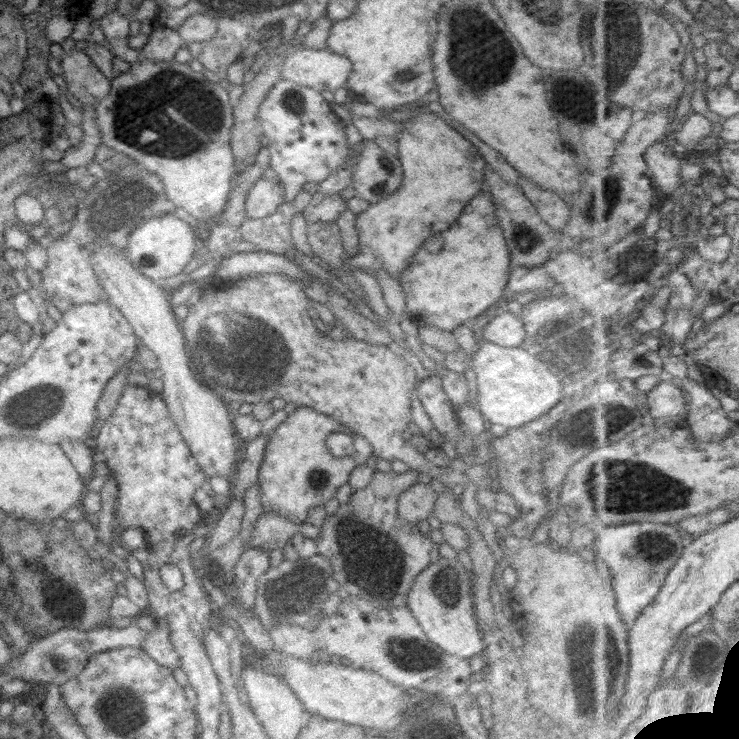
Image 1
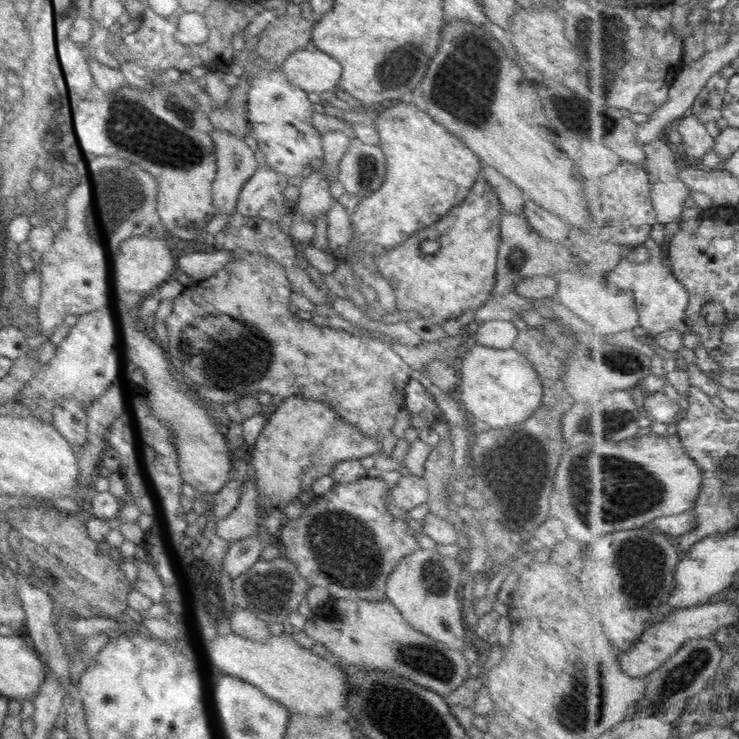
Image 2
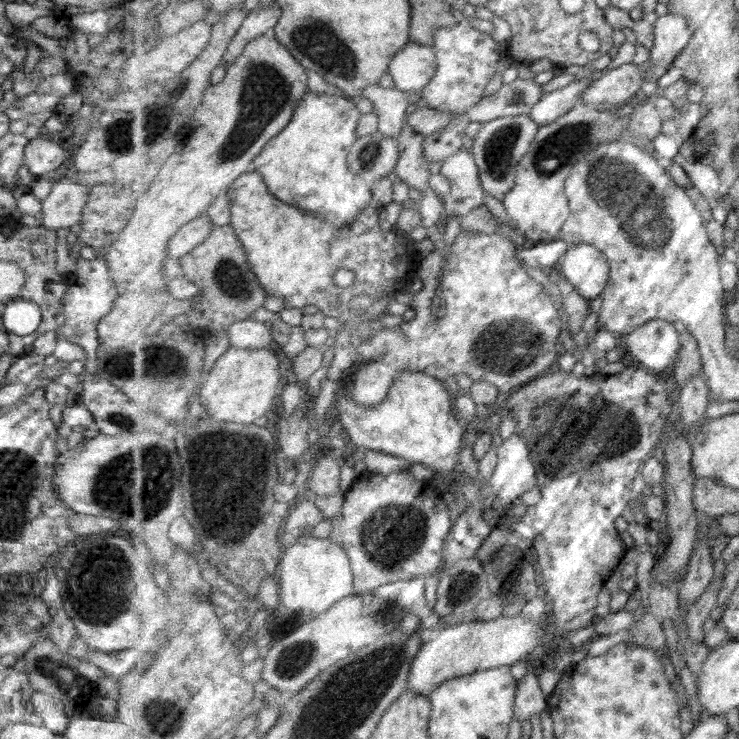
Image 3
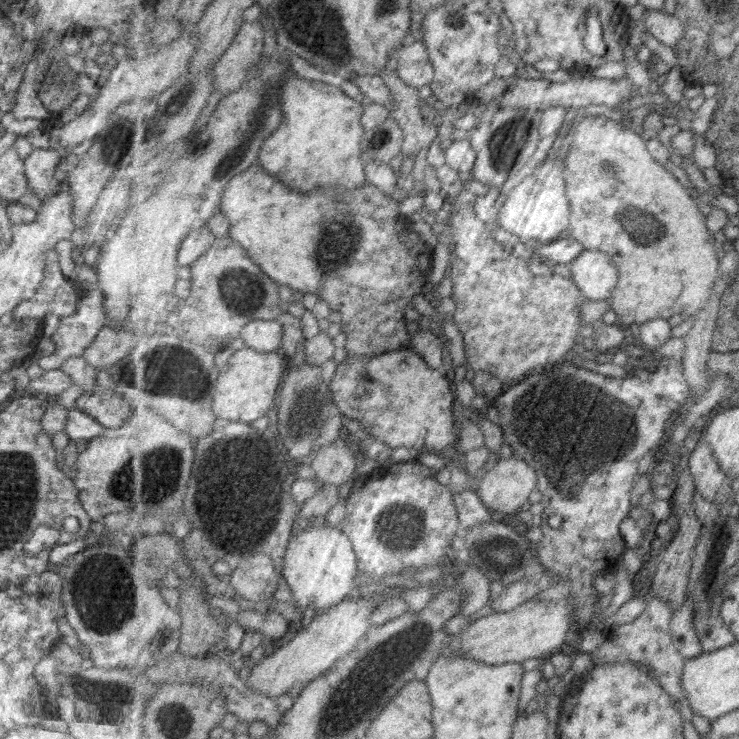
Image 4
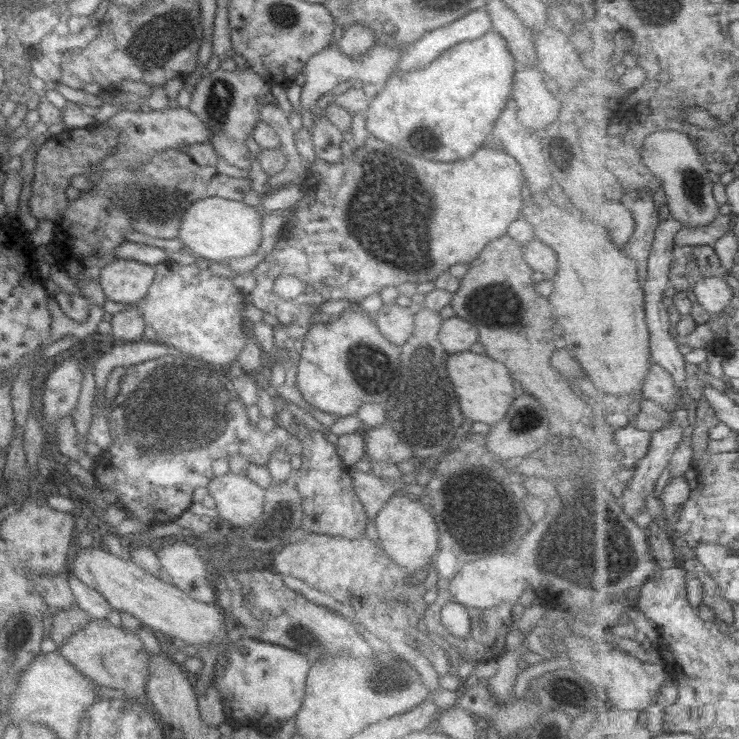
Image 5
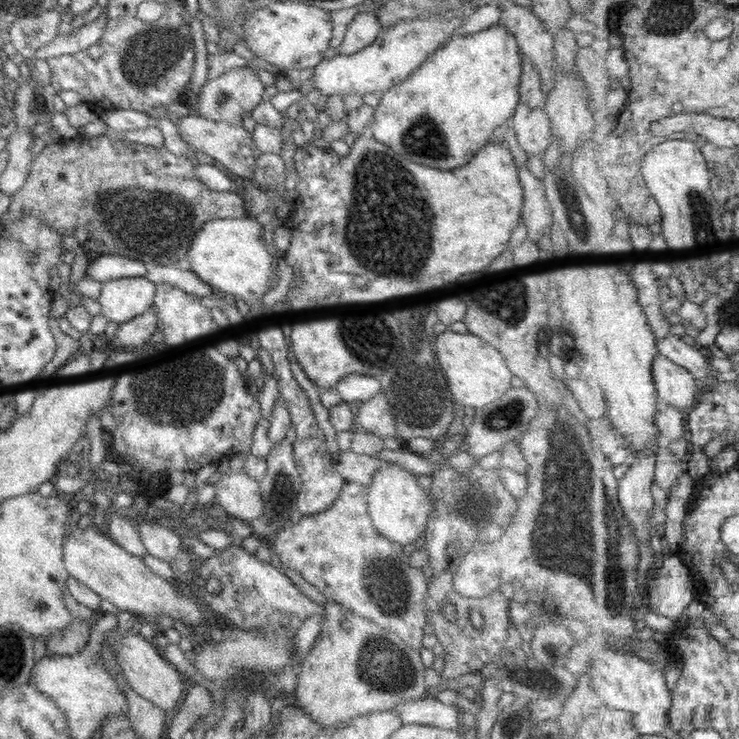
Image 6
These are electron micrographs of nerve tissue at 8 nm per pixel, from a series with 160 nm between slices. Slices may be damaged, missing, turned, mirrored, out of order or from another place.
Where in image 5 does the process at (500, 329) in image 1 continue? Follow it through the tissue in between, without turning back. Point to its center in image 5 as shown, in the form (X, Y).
(456, 336)

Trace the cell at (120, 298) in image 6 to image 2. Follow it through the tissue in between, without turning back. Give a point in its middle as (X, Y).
(143, 264)

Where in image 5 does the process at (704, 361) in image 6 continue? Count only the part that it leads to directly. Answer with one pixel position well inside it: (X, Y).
(735, 417)

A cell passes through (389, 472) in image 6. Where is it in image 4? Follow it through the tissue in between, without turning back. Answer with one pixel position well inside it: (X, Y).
(320, 566)

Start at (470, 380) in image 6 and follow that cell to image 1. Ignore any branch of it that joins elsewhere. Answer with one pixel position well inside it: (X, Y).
(512, 388)

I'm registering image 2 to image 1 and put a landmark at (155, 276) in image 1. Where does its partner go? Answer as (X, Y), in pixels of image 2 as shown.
(138, 280)

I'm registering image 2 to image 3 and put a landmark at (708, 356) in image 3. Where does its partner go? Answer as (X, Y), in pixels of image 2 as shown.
(45, 352)

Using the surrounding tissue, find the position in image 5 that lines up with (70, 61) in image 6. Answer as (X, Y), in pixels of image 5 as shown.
(69, 55)

